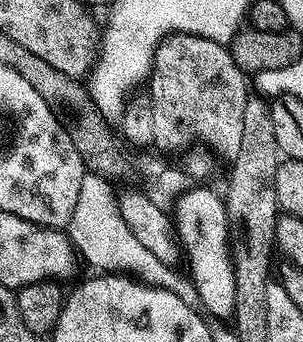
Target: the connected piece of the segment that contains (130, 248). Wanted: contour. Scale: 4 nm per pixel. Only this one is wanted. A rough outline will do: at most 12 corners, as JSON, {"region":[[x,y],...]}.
{"region":[[84,173],[65,233],[95,269],[203,310],[190,277],[129,232],[116,187]]}

